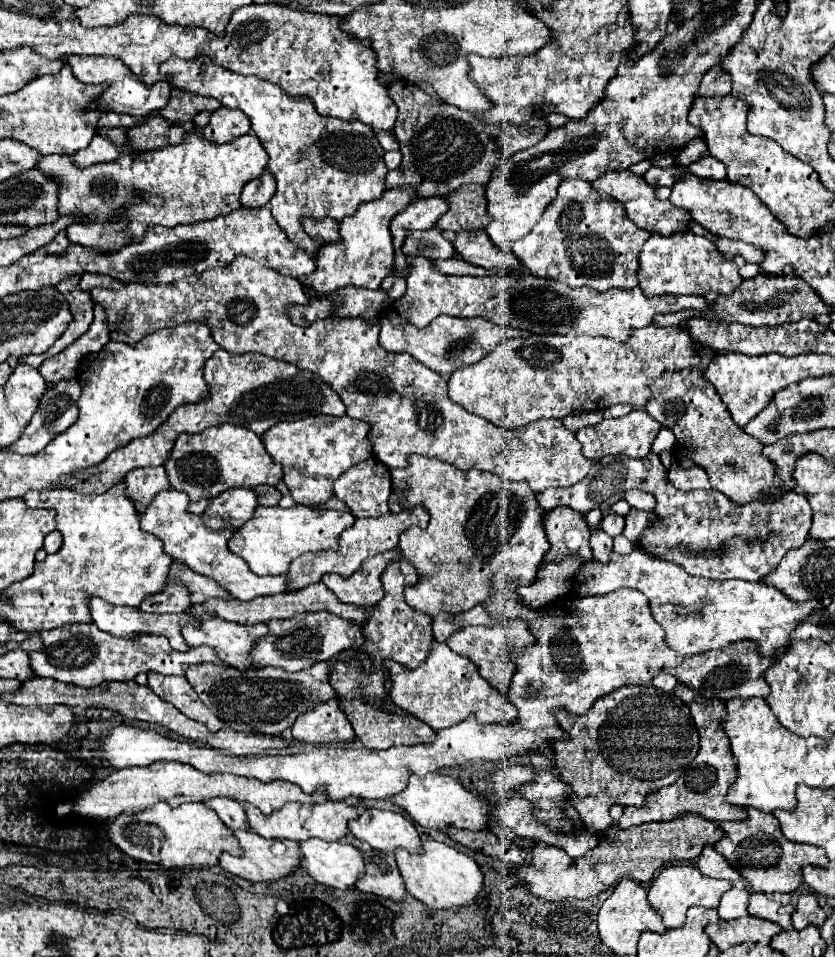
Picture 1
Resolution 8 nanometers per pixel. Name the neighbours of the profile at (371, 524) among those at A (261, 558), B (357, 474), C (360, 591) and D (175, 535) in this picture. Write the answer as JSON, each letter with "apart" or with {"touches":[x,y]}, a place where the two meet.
{"A":{"touches":[322,550]},"B":{"touches":[372,516]},"C":{"touches":[355,571]},"D":{"touches":[287,582]}}

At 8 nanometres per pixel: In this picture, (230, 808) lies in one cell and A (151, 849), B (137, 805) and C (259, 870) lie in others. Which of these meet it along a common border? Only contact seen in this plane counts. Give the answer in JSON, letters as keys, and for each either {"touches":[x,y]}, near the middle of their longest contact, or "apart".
{"A":{"touches":[219,816]},"B":{"touches":[226,797]},"C":{"touches":[242,829]}}

